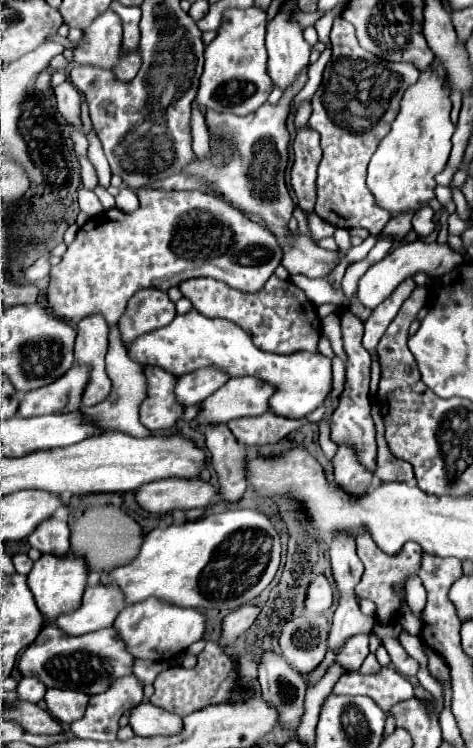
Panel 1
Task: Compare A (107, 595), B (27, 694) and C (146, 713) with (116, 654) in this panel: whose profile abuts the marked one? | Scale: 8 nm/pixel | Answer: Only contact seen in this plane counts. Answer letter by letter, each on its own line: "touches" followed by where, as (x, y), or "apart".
A: touches (78, 635)
B: touches (37, 679)
C: apart

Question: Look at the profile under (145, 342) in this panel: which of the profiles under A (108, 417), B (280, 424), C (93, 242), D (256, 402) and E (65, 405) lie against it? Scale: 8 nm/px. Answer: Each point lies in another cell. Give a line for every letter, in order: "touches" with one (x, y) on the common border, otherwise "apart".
A: touches (132, 359)
B: touches (285, 417)
C: apart
D: touches (262, 381)
E: apart

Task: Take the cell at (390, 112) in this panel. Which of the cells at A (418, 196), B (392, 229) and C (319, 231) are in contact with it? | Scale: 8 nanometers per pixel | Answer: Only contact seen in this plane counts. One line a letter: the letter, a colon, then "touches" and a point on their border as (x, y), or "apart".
A: touches (377, 147)
B: touches (385, 225)
C: touches (324, 220)

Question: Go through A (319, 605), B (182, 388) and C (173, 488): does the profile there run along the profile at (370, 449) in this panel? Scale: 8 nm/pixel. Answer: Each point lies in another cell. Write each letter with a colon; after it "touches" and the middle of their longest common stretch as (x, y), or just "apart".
A: apart
B: apart
C: apart

